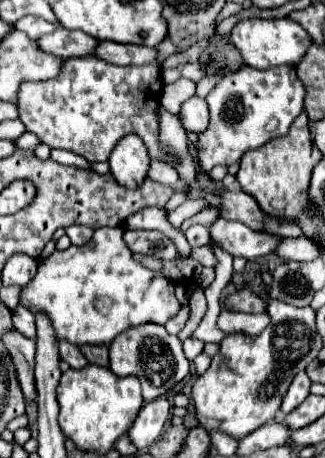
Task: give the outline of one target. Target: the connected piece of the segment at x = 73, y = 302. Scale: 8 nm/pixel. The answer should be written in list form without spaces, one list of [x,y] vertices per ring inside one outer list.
[[[121,227],[97,229],[87,245],[71,245],[69,249],[55,251],[51,257],[47,257],[45,263],[39,265],[35,279],[21,291],[21,305],[33,313],[43,309],[53,321],[57,337],[67,339],[73,345],[109,345],[121,331],[149,321],[165,325],[181,309],[181,303],[175,297],[175,285],[163,275],[157,277],[153,271],[145,269],[131,257],[131,251],[123,241]]]

